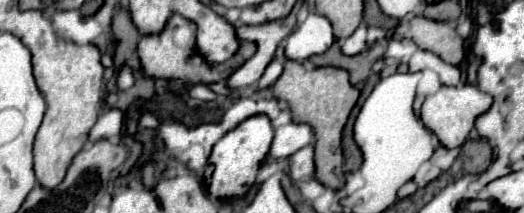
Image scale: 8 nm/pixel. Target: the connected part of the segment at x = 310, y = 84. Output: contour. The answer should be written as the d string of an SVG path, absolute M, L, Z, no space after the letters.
M288 60L284 64L282 76L272 84L272 94L278 100L288 102L292 110L292 120L294 122L306 122L312 126L316 134L316 144L314 144L314 166L316 166L316 180L324 184L326 188L340 190L344 186L344 156L340 148L340 138L342 138L342 128L348 120L350 110L354 108L360 92L348 82L348 72L342 68L306 68L300 62Z

